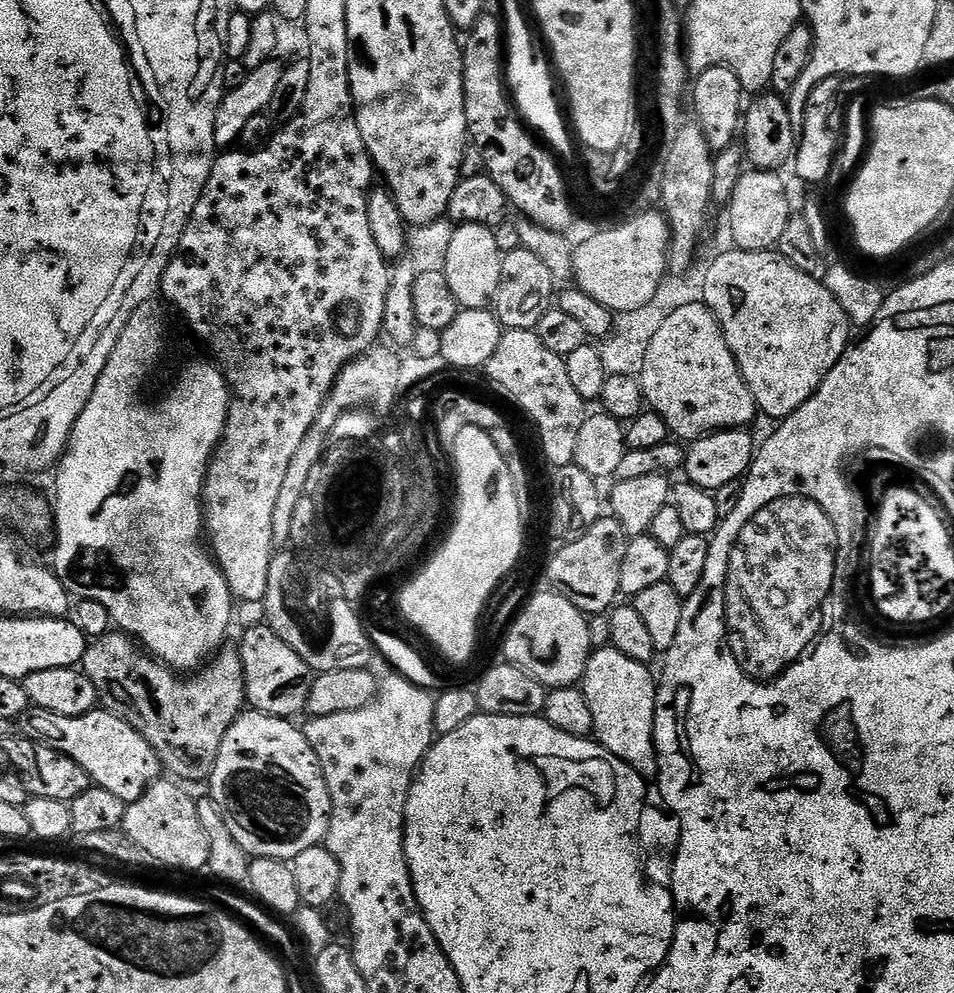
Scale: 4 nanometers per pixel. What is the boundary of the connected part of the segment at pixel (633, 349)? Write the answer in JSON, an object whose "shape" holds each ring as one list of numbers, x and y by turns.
{"shape":[[680,274,675,278,665,279,658,294,646,302,646,306,638,306,638,310,619,313,612,325,612,333,599,341,598,347,602,354,602,366,610,376,626,374,639,377,646,362,646,350,650,350,650,342,654,334,662,327,662,322,674,314,674,310,682,310,682,306,694,306,704,299,704,278,697,274]]}

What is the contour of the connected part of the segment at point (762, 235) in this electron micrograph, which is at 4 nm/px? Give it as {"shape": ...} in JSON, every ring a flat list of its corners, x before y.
{"shape":[[748,170,734,186,734,198,727,205,728,224,732,227,732,240,741,252,767,252,776,248,786,222,794,215,788,201,788,188,784,180,772,170]]}

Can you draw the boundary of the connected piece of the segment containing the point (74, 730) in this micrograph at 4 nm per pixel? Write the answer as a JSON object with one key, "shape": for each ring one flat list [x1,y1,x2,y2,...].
{"shape":[[29,706,20,715,18,732,25,740,45,744,74,758,74,762,86,770,95,787,110,790,110,794,122,798,125,805,129,805,142,798,150,785,161,779,162,765,143,732,134,730,132,723,120,716,97,710,78,718,66,718,66,714,50,714,50,710]]}

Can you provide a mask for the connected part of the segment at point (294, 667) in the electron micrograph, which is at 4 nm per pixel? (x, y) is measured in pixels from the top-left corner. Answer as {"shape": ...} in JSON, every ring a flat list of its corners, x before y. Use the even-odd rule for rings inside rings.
{"shape":[[260,622,253,628,244,632,244,637,238,641,242,666,244,667,244,689,248,695,247,703,257,712,265,712,271,716,283,716,285,718,296,718,299,712,303,713,308,707,310,698,310,686,314,675,310,665,267,623]]}

